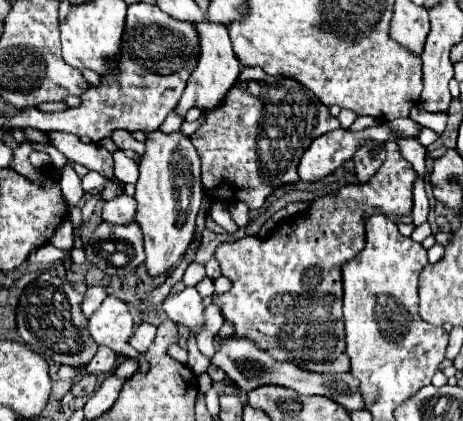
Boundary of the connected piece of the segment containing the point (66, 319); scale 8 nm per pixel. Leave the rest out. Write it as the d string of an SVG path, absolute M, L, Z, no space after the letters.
M40 273L20 295L16 323L18 335L38 355L64 365L86 365L98 351L98 345L88 333L88 321L80 311L86 283L70 283L56 273Z

